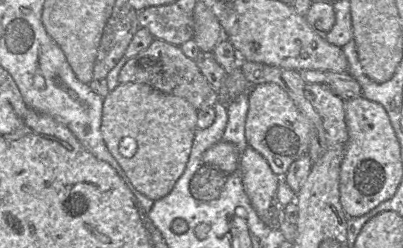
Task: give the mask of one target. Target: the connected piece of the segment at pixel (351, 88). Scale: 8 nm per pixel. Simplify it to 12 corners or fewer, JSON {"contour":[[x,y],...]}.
{"contour":[[305,70],[306,83],[324,85],[344,101],[363,96],[349,72]]}

